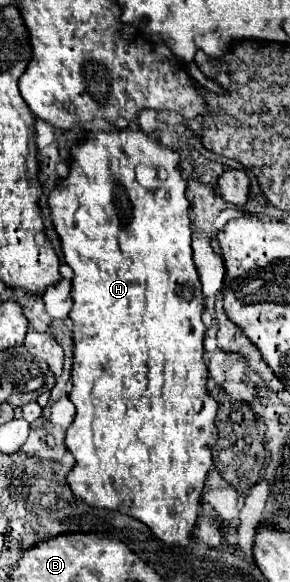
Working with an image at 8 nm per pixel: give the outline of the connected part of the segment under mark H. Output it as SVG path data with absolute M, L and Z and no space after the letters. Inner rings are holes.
M122 128L122 130L110 130L110 132L96 132L88 136L86 140L78 142L70 150L72 164L70 174L56 182L56 186L48 194L48 208L52 216L54 230L60 238L60 250L64 254L64 262L74 270L72 280L72 310L70 320L74 322L72 328L72 340L74 340L74 364L72 364L72 392L70 400L76 406L76 416L66 430L66 448L74 454L76 464L66 476L66 482L72 490L72 494L96 508L116 510L120 514L132 516L146 524L152 534L170 546L182 546L186 548L192 540L192 530L198 520L198 508L200 498L204 492L204 480L208 470L212 468L212 452L210 446L218 438L218 430L214 426L216 418L216 400L208 394L206 388L206 364L204 364L204 332L206 326L202 322L202 310L204 310L204 296L200 290L198 270L192 262L192 246L190 246L190 218L188 218L188 200L184 196L186 192L186 180L180 172L180 154L166 148L160 142L154 142L154 138L144 130L134 128Z

